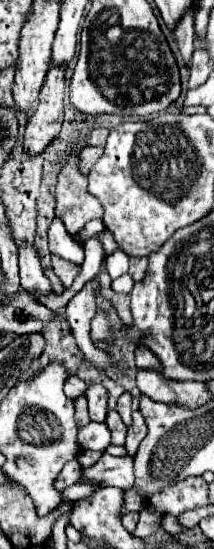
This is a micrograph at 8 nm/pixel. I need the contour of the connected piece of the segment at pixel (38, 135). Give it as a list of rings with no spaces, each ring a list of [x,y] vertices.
[[[50,66],[46,82],[40,90],[36,114],[30,116],[24,134],[24,152],[36,156],[46,150],[46,146],[60,134],[64,106],[64,66]]]

